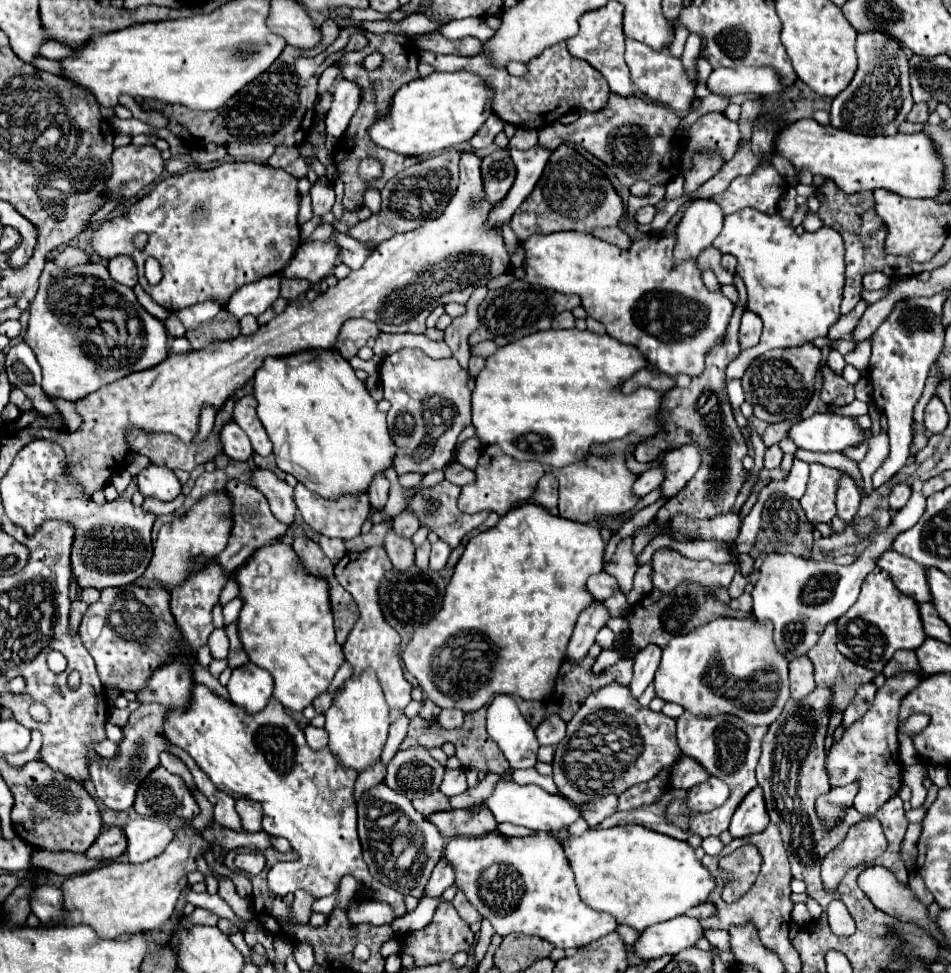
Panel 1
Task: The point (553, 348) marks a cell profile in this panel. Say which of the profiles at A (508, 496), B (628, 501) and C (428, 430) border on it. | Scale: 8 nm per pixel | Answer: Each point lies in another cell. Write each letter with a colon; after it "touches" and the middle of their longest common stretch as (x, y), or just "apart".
A: touches (514, 457)
B: touches (591, 446)
C: touches (470, 406)

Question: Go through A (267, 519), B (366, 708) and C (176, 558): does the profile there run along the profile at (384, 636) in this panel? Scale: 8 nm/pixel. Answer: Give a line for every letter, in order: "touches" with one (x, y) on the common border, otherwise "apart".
A: apart
B: touches (379, 685)
C: apart

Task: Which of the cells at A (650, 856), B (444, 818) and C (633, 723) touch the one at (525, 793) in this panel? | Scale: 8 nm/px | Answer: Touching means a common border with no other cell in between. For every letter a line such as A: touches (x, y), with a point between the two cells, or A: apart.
A: touches (557, 830)
B: touches (491, 812)
C: touches (570, 800)

